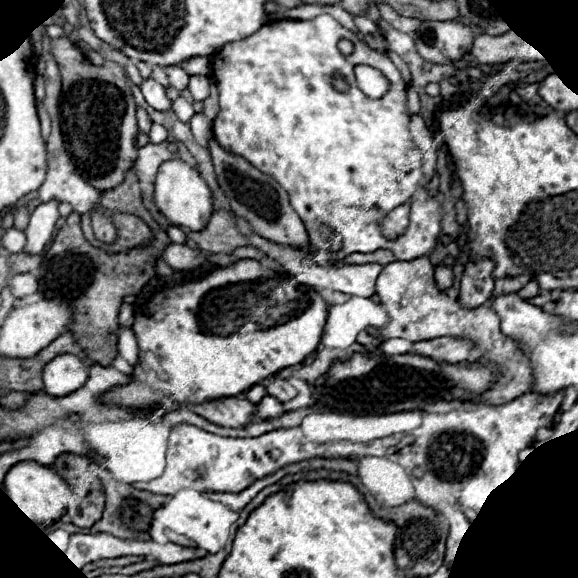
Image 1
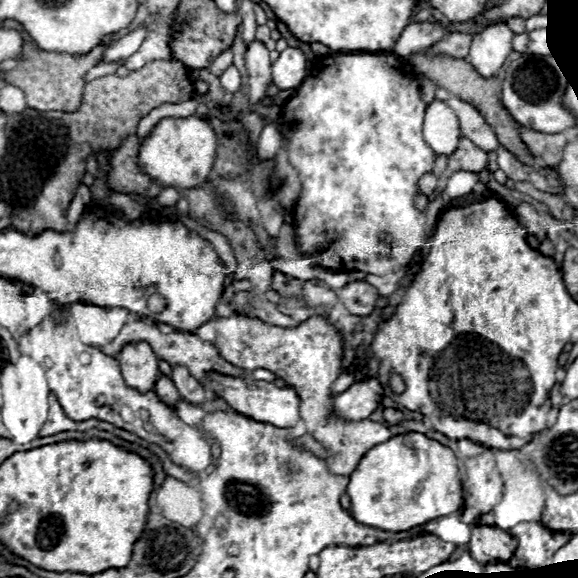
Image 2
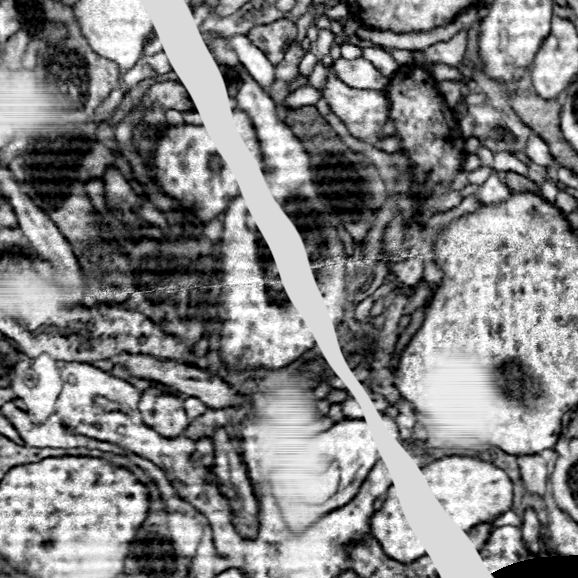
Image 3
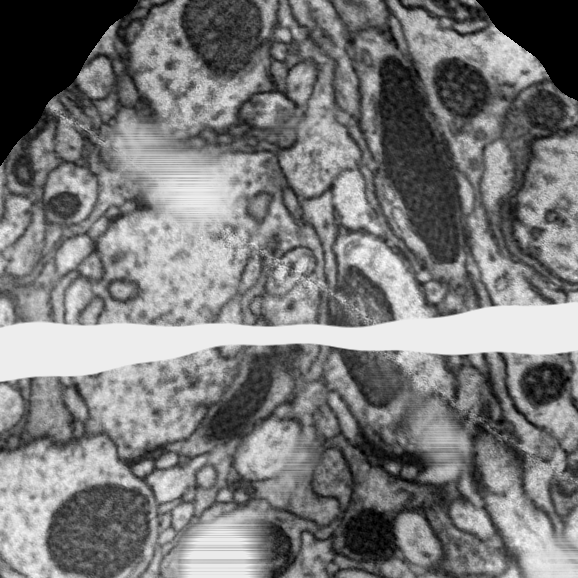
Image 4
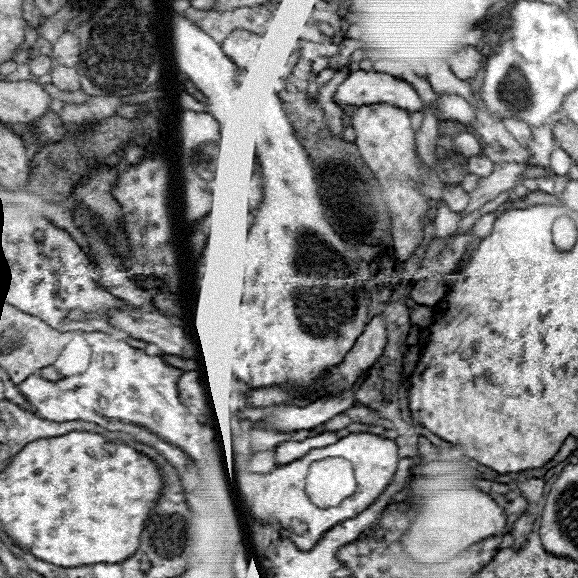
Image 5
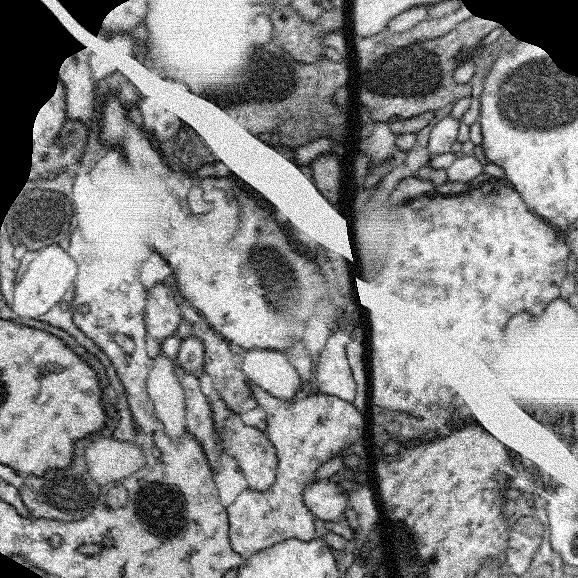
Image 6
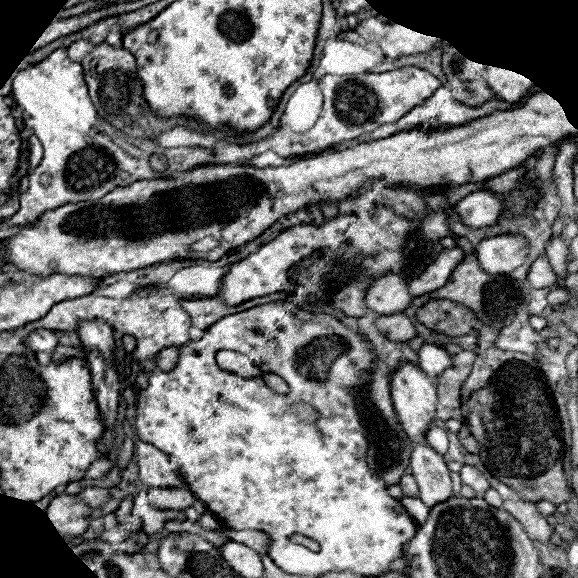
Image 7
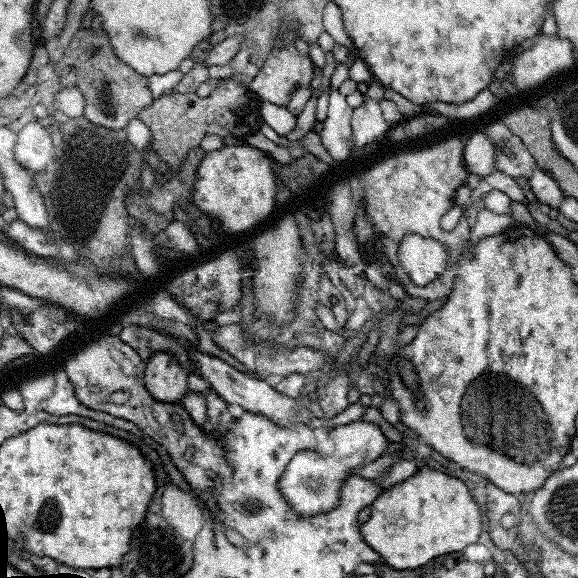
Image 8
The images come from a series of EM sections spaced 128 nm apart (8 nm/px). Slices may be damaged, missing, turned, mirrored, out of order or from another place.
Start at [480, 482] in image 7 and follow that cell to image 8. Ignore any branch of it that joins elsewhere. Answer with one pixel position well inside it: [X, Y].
[338, 139]

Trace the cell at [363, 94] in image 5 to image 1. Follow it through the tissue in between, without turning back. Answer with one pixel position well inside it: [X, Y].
[199, 87]

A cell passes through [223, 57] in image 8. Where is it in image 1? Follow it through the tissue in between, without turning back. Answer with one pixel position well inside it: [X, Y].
[39, 231]

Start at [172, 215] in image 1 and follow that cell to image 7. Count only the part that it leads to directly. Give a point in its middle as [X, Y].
[413, 394]

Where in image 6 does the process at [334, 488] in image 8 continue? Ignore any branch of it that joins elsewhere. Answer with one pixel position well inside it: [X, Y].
[327, 501]

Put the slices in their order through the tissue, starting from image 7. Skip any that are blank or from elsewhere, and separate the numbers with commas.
7, 4, 1, 6, 2, 8, 3, 5

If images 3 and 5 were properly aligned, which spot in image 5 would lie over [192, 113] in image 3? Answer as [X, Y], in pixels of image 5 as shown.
[191, 106]

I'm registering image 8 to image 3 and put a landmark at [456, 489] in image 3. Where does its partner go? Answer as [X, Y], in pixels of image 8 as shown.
[429, 516]

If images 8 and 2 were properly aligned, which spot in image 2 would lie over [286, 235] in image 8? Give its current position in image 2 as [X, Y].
[250, 233]

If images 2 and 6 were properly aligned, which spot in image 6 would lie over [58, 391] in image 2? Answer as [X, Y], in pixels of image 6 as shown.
[78, 296]

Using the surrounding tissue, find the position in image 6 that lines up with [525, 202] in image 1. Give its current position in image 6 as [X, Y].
[401, 531]

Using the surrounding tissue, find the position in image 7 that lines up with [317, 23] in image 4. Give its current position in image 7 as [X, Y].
[29, 300]

